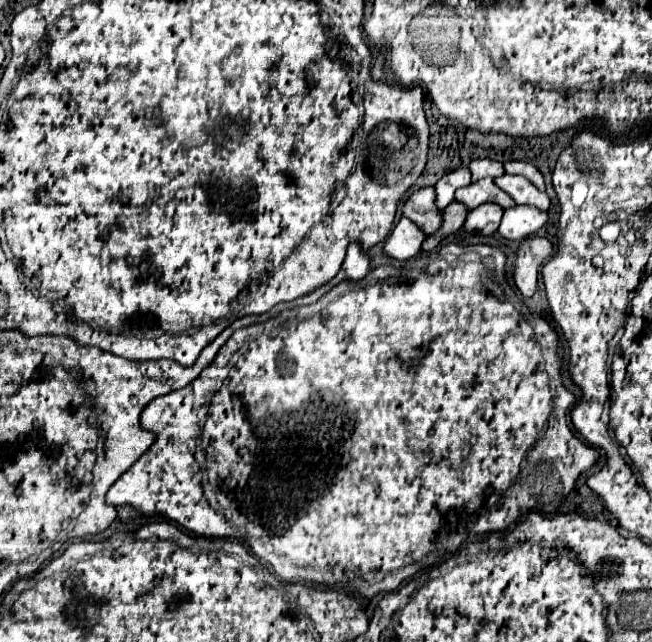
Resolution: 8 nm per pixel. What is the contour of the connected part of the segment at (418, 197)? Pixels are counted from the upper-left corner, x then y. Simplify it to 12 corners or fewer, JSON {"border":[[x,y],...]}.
{"border":[[432,187],[414,191],[402,215],[424,235],[440,227]]}

